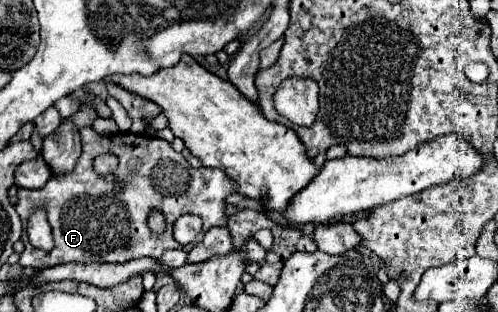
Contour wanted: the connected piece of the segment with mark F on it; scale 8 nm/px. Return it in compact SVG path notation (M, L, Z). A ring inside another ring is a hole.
M89 127L81 129L81 143L83 143L83 153L75 165L73 171L63 173L63 175L53 175L41 189L19 189L19 203L17 203L17 213L21 221L25 223L25 253L21 253L19 263L23 267L35 267L35 269L47 269L55 267L61 263L125 263L131 259L141 259L141 257L161 257L163 251L167 249L181 249L181 245L173 239L173 223L185 213L199 215L203 219L203 231L209 227L223 227L227 223L225 215L225 197L235 193L235 183L227 179L223 171L217 169L193 169L185 161L185 157L173 147L157 137L147 137L147 135L133 135L133 133L117 133L109 137L101 137L93 133ZM111 153L119 157L119 165L115 169L115 175L97 175L93 171L93 159ZM113 179L125 179L125 189L115 191ZM43 205L49 217L49 225L53 231L53 249L51 251L41 251L33 247L27 239L27 219L31 211ZM151 209L157 209L165 215L165 231L163 235L153 235L151 229L147 227L147 217Z

